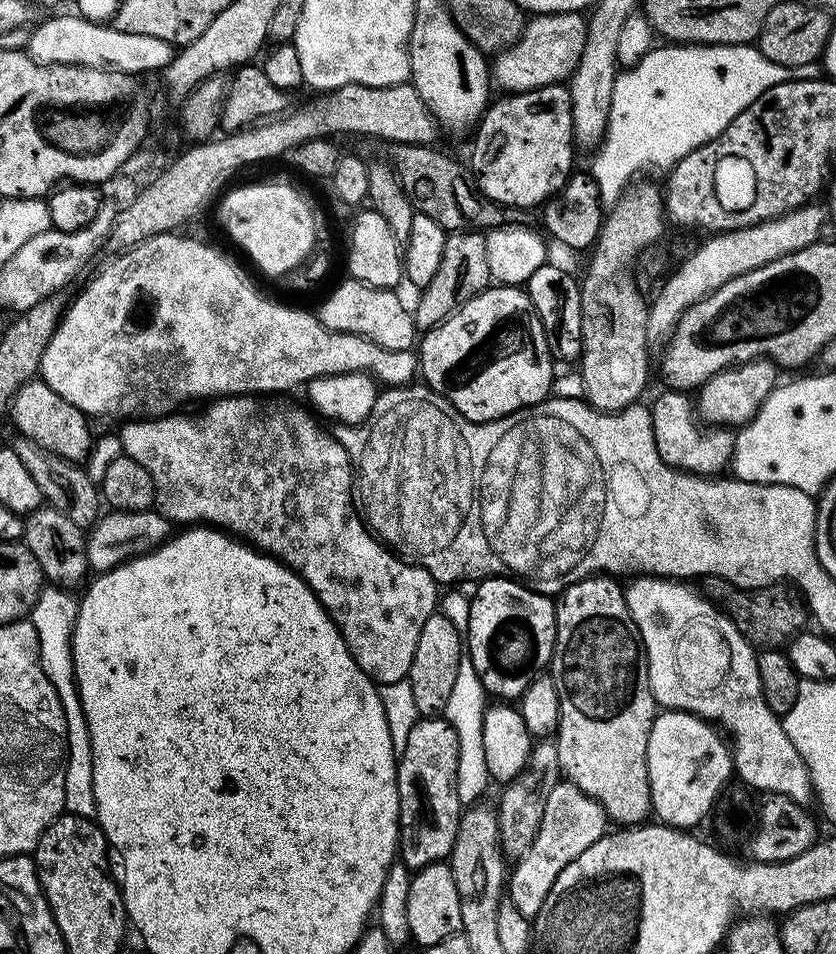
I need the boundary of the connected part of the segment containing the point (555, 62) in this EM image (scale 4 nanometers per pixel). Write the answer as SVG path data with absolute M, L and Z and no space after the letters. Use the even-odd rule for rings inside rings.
M577 12L545 13L533 17L516 43L495 55L492 62L493 79L498 80L503 91L512 94L565 81L584 49L586 28L585 17Z

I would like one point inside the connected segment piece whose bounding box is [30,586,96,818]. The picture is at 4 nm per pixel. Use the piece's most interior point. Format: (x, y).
(54, 616)

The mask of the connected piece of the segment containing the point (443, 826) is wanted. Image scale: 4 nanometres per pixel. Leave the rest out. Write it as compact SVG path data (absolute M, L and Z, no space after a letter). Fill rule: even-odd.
M440 716L420 718L406 739L406 748L396 765L400 803L399 861L409 870L419 870L447 861L458 834L462 805L456 793L459 736Z

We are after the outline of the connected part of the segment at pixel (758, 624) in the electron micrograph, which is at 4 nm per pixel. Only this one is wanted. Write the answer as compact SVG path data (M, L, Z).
M705 576L698 584L702 595L728 615L730 622L734 622L737 630L756 650L780 650L791 645L792 641L805 631L807 624L804 623L809 623L810 613L801 593L791 587L784 587L788 586L777 582L768 588L748 591L716 576Z

